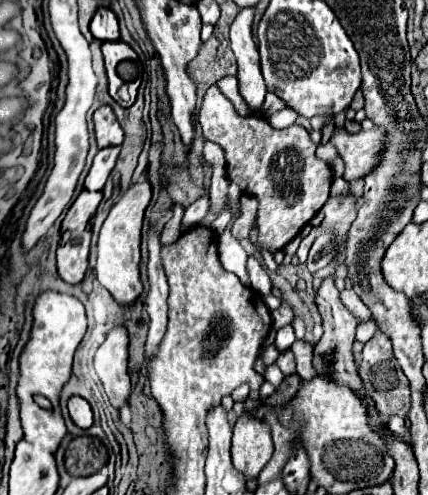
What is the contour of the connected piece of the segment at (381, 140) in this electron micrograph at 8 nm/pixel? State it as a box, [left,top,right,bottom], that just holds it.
[331,127,387,181]

